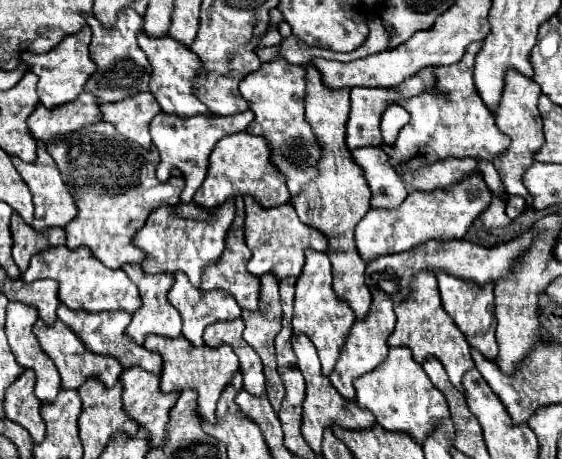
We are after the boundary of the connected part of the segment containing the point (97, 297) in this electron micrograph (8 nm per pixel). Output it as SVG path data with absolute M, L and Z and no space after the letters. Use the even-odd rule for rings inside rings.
M49 247L43 253L37 253L31 259L29 269L21 275L25 283L51 277L53 281L59 283L59 301L67 305L69 309L83 309L89 313L99 313L99 311L127 311L135 313L141 307L141 297L137 291L137 285L121 271L107 269L105 265L99 265L97 259L89 253L89 249L67 249L67 247Z

